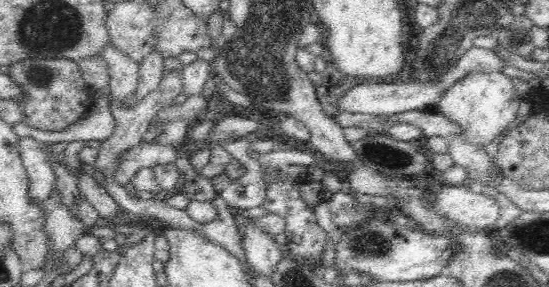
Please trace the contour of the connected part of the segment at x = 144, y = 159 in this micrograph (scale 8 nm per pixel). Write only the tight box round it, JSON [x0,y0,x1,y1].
[114,141,179,187]

